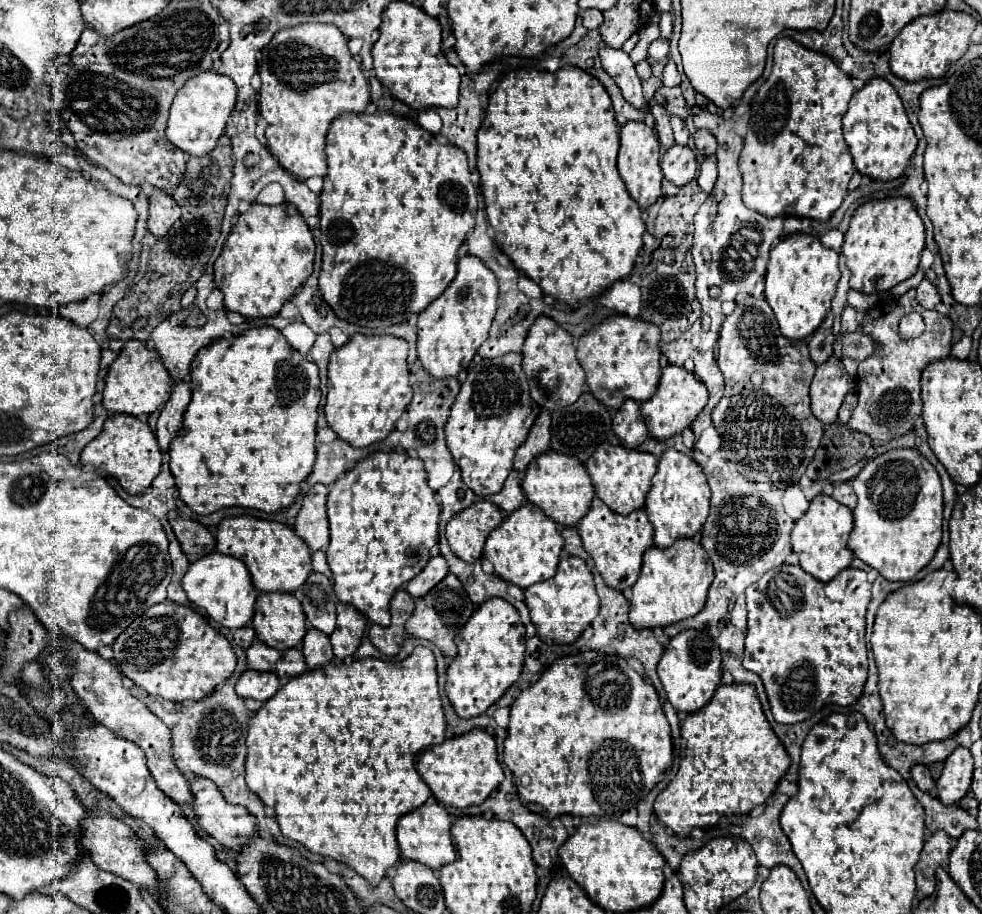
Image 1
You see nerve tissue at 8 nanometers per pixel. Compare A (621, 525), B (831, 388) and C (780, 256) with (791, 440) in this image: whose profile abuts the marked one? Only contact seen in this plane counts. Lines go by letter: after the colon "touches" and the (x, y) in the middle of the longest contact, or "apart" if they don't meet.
A: apart
B: touches (809, 399)
C: touches (778, 323)

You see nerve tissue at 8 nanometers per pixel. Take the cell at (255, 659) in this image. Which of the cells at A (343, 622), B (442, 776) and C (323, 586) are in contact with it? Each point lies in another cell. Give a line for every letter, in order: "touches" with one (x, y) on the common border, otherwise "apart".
A: apart
B: apart
C: apart

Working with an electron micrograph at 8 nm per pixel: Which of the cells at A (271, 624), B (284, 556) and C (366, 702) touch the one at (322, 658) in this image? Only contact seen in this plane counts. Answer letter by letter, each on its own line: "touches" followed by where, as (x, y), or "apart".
A: touches (304, 636)
B: apart
C: touches (319, 666)

